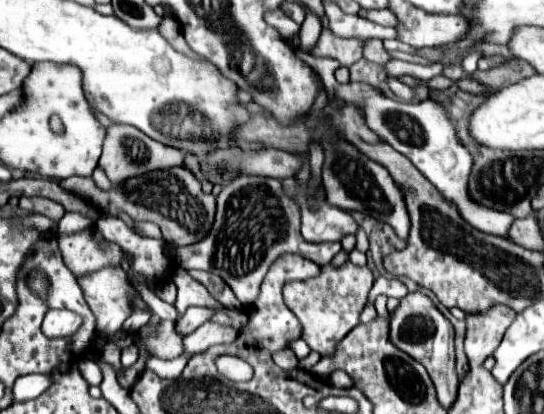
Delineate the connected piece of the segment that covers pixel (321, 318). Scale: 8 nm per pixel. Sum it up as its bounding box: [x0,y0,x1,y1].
[282,261,372,355]

